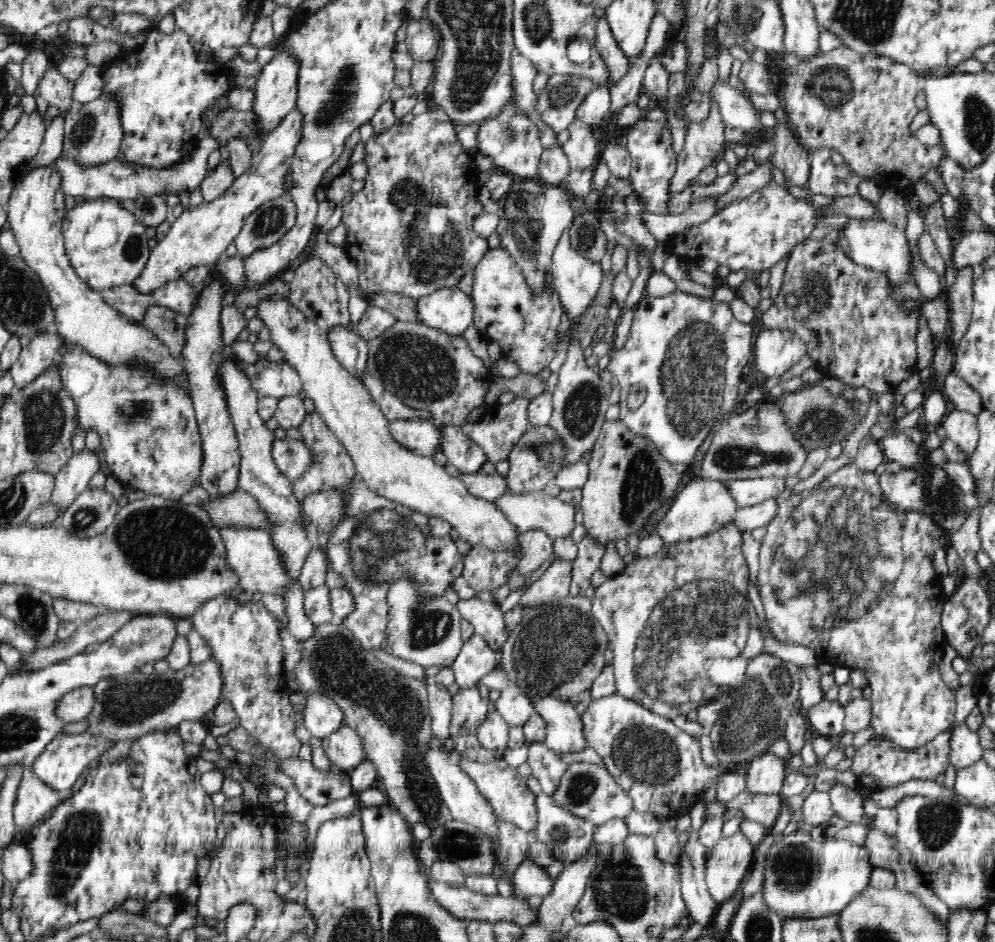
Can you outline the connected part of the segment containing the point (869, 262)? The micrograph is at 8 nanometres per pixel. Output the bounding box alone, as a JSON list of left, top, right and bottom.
[837,219,911,291]

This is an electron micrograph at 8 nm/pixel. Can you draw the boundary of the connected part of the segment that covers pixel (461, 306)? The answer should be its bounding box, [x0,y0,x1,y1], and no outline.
[417,287,473,337]

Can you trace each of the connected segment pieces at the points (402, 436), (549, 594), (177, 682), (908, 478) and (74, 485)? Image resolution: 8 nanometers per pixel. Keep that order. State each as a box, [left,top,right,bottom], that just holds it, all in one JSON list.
[[388,417,442,457],[520,558,572,609],[84,656,222,744],[878,469,926,511],[49,448,100,512]]

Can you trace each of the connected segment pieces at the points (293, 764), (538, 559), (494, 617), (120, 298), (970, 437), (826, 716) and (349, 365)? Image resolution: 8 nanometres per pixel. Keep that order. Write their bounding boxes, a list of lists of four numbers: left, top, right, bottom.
[[281,757,352,806],[518,530,554,579],[455,596,509,652],[100,285,152,324],[941,409,979,457],[805,698,845,737],[325,325,368,380]]

